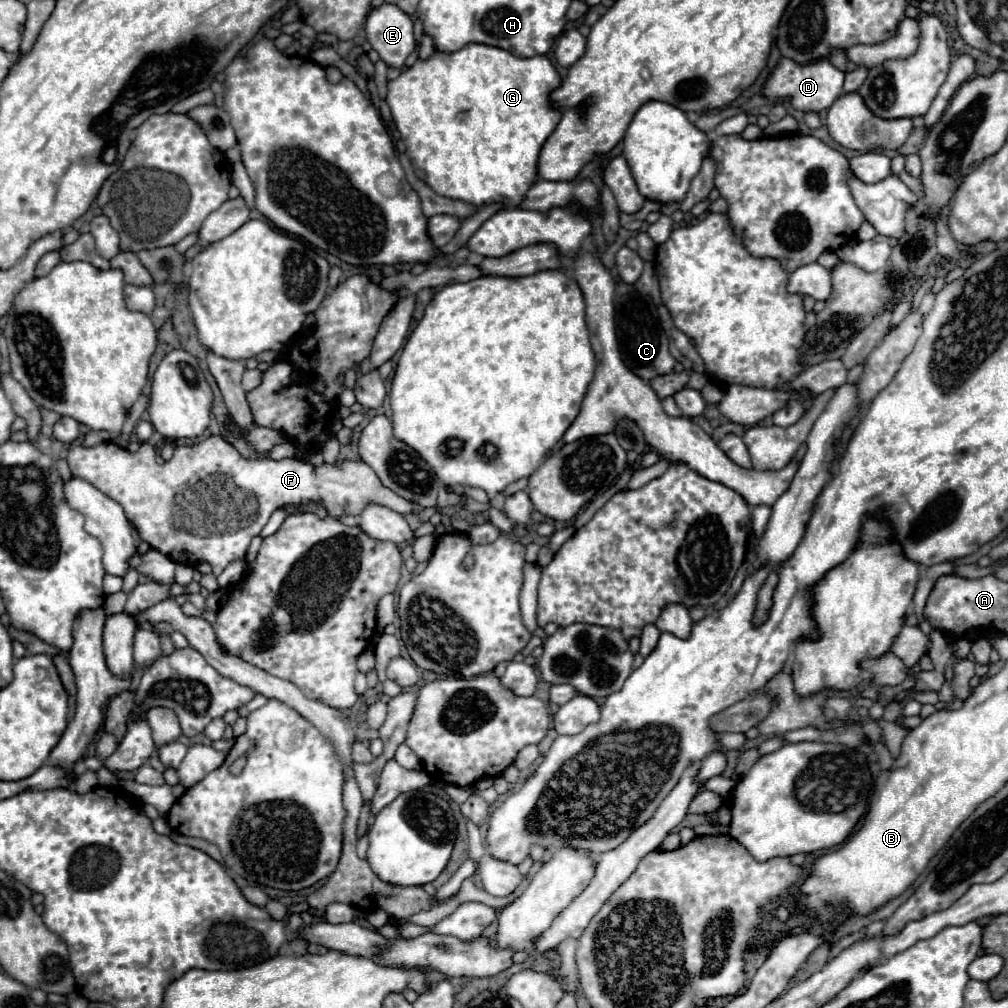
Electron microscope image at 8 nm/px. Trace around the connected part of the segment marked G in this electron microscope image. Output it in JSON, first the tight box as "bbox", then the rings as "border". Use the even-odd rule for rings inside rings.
{"bbox":[387,44,563,208],"border":[[[467,44],[459,52],[453,52],[453,54],[435,52],[429,60],[417,60],[409,70],[401,72],[399,78],[395,78],[395,80],[391,80],[387,84],[387,104],[391,108],[393,120],[397,124],[397,130],[403,132],[403,144],[407,148],[407,156],[413,162],[415,174],[427,186],[431,186],[441,196],[447,196],[447,198],[453,198],[453,200],[471,202],[475,206],[483,206],[483,204],[493,204],[495,202],[495,204],[505,204],[507,208],[517,208],[517,206],[521,206],[521,202],[523,202],[525,194],[529,192],[529,188],[539,180],[537,158],[539,158],[541,146],[547,140],[547,136],[555,130],[557,122],[563,116],[563,110],[557,108],[551,102],[551,92],[557,90],[559,86],[561,86],[561,76],[553,68],[553,64],[549,62],[547,56],[519,58],[519,56],[513,56],[507,50],[501,50],[501,48],[491,48],[491,46],[485,46],[485,44]]]}

